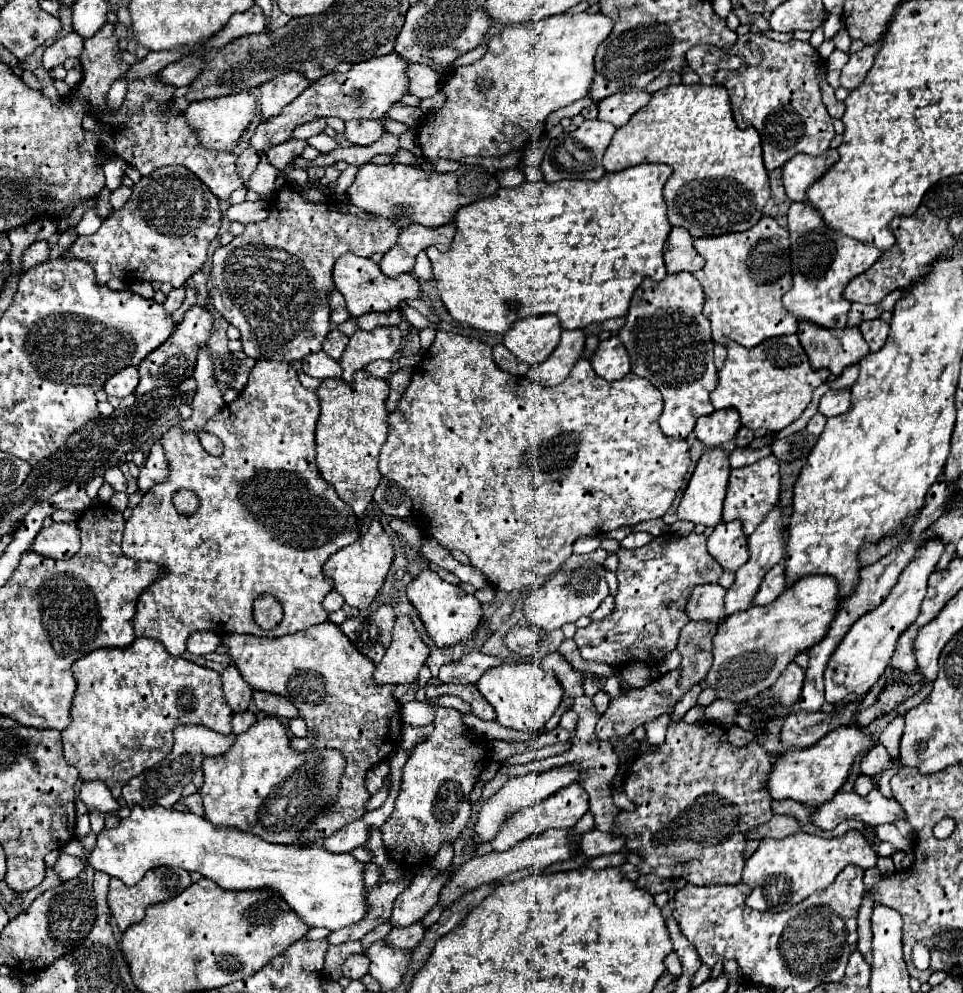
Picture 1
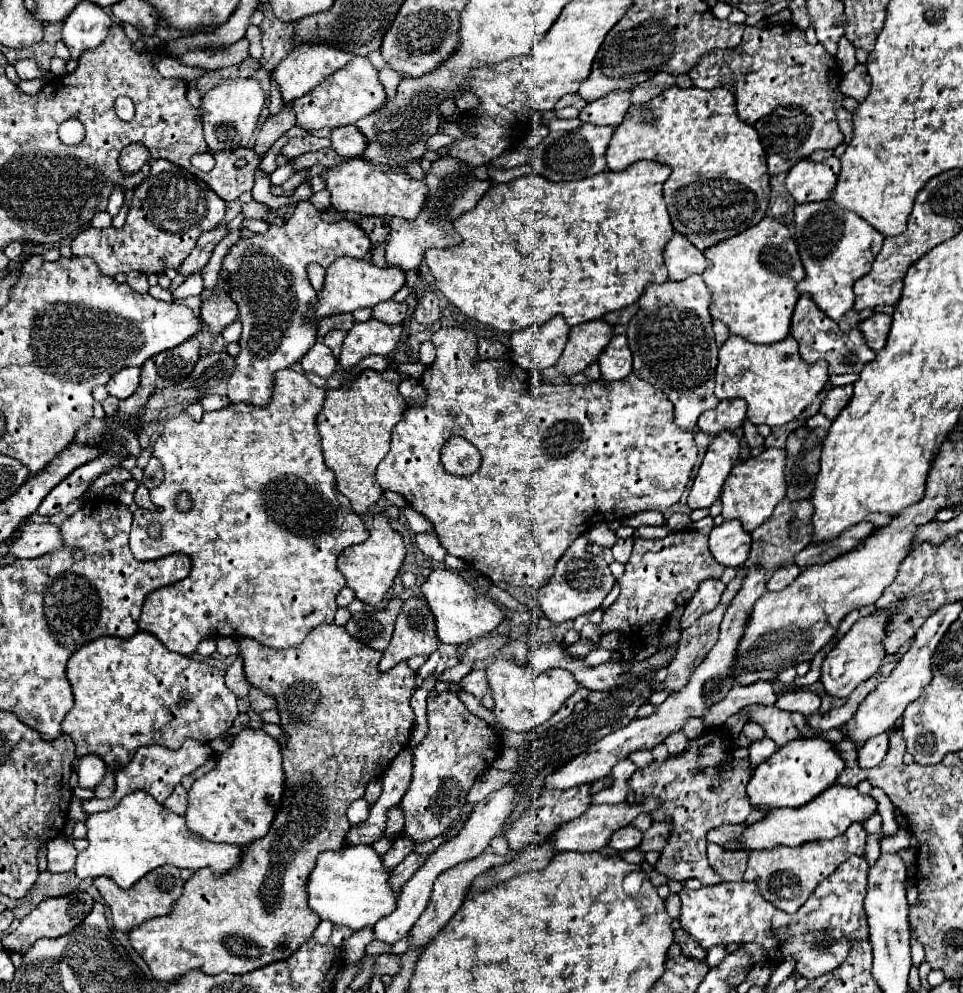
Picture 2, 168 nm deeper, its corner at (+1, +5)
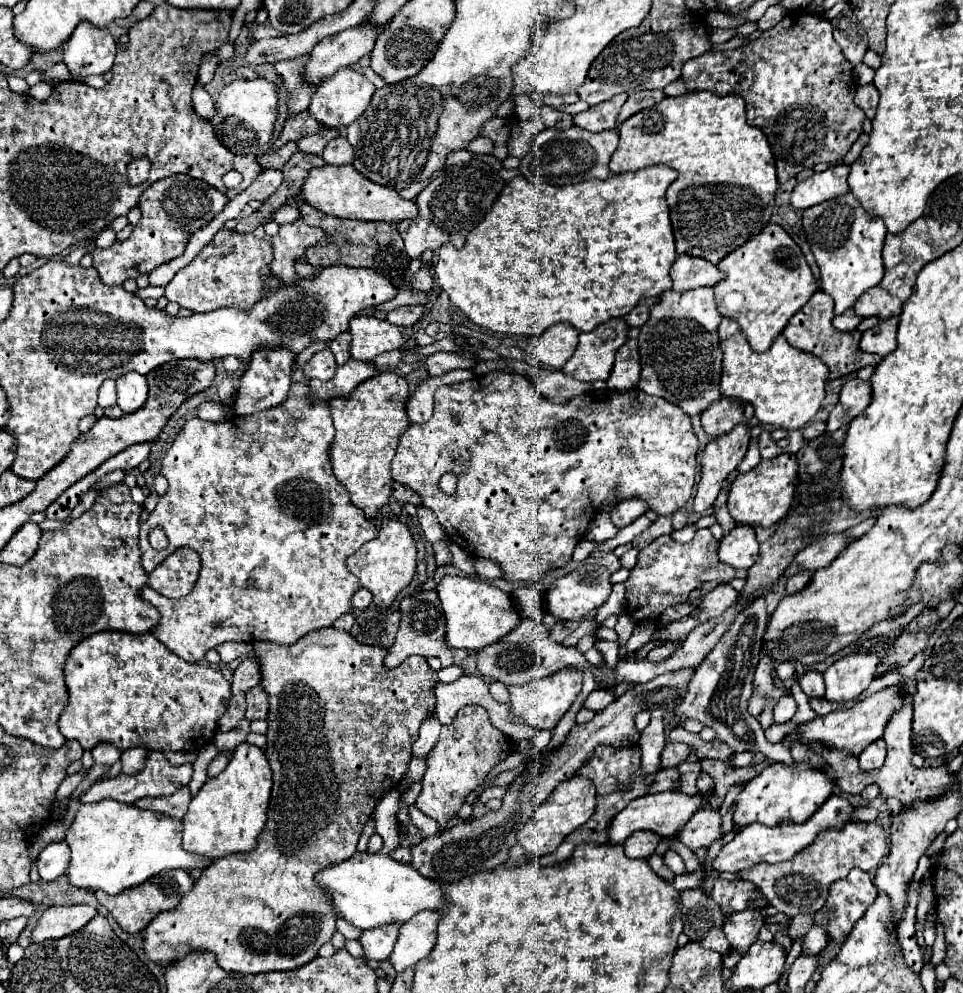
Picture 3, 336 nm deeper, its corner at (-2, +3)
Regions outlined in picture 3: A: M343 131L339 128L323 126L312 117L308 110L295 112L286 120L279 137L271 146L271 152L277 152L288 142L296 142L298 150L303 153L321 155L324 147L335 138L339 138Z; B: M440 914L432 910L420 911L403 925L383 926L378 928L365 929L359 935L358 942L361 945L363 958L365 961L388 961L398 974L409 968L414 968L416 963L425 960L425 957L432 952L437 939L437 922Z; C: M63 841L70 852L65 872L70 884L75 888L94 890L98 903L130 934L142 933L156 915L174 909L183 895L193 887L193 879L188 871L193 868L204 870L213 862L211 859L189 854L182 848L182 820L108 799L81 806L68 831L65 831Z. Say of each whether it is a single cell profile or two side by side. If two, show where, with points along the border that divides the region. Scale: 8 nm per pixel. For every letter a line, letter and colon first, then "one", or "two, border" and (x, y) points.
A: two, border (323, 126), (313, 134), (302, 136), (296, 142)
B: two, border (400, 925), (396, 932), (396, 940), (387, 956), (388, 958)
C: two, border (187, 871), (183, 868), (164, 869), (117, 894), (108, 894), (101, 889), (94, 891)

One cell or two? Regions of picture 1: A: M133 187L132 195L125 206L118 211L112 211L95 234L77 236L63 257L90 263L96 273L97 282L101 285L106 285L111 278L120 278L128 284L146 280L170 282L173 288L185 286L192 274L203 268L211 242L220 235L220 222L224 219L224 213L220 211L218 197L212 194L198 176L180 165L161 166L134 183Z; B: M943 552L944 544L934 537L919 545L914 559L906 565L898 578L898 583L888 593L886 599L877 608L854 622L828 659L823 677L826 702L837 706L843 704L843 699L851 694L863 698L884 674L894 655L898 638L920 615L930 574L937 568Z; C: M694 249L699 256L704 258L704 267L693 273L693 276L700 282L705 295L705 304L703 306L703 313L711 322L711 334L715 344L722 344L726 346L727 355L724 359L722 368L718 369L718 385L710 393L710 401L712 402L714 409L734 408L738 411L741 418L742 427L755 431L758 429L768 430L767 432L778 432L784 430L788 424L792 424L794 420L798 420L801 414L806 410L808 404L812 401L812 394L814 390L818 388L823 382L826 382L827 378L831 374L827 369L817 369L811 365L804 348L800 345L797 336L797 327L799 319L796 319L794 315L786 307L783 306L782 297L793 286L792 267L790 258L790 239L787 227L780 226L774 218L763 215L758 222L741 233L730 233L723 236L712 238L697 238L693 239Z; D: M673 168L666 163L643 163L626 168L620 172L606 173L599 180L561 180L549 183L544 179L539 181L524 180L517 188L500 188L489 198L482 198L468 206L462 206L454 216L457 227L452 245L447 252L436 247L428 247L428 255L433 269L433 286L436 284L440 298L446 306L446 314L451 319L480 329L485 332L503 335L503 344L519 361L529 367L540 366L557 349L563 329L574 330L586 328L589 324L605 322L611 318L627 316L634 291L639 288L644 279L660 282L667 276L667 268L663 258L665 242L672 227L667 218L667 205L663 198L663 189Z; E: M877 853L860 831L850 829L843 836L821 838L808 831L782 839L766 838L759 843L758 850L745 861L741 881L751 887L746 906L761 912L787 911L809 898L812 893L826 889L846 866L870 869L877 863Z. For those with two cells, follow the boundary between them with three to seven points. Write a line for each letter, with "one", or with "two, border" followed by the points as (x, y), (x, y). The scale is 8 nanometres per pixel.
A: one
B: one
C: two, border (796, 334), (791, 333), (769, 337), (749, 348), (733, 340), (724, 344)
D: two, border (563, 328), (554, 314), (545, 313), (522, 317), (502, 334)
E: one

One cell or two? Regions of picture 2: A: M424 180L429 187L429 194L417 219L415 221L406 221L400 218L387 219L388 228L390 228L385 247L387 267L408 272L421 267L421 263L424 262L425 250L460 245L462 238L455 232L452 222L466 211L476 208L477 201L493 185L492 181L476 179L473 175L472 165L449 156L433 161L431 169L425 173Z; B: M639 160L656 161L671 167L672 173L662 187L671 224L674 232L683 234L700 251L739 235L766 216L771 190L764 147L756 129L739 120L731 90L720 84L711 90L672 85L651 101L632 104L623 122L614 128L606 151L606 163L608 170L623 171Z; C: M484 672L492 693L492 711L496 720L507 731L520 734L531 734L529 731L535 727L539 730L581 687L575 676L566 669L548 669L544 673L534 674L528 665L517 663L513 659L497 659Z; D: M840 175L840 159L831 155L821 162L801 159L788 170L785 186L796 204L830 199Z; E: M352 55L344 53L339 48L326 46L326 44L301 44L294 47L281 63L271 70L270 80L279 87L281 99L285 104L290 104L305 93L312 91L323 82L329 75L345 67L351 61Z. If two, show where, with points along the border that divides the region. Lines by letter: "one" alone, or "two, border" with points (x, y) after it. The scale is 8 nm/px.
A: one
B: one
C: one
D: one
E: one

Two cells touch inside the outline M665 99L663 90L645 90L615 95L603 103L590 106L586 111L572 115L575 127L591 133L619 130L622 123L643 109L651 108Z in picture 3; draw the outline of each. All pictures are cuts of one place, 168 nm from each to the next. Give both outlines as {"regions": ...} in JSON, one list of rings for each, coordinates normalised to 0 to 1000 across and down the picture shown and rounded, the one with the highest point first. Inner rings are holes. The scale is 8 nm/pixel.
{"regions":[[[[670,91],[655,94],[651,97],[644,114],[642,114],[639,131],[643,131],[646,124],[668,110],[676,109],[691,100],[688,91]]],[[[651,95],[639,96],[626,104],[619,107],[613,107],[609,112],[594,116],[597,128],[607,130],[614,134],[622,132],[639,131],[641,116],[644,114],[648,103],[651,101]]]]}

